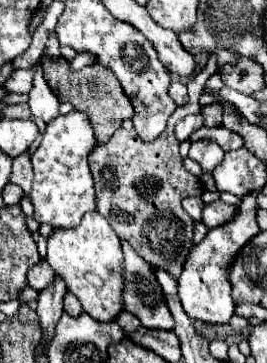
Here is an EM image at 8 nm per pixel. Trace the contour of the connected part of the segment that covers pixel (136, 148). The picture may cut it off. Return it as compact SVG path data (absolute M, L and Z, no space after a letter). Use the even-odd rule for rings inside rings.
M210 56L206 66L188 80L188 104L174 110L166 130L154 142L142 142L136 130L120 128L106 146L96 146L96 150L90 154L96 210L110 222L122 242L128 242L136 254L146 258L146 262L166 270L174 278L180 276L186 256L194 246L194 220L182 208L182 200L188 196L200 196L204 192L200 178L184 168L174 126L184 116L200 112L198 98L202 94L202 86L212 74L216 74L214 56Z

